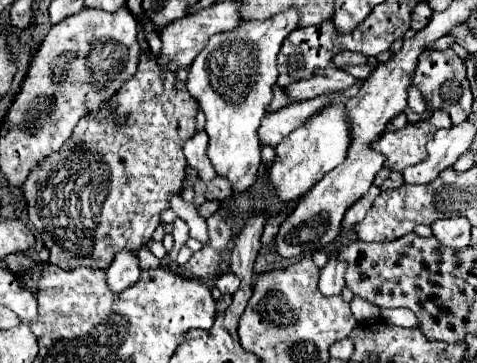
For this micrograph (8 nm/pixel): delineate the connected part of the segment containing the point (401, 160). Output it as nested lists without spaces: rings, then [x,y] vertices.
[[[438,110],[430,120],[406,124],[396,132],[384,132],[384,136],[374,142],[374,150],[386,156],[384,166],[402,172],[406,166],[418,164],[426,158],[426,142],[430,140],[430,136],[434,136],[436,130],[450,126],[450,116]]]

